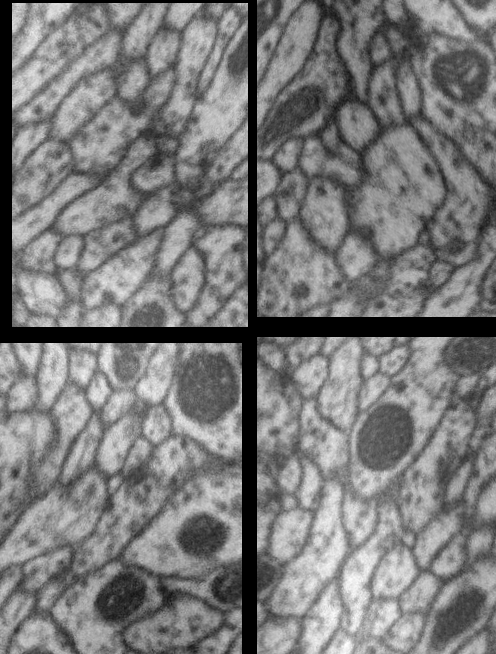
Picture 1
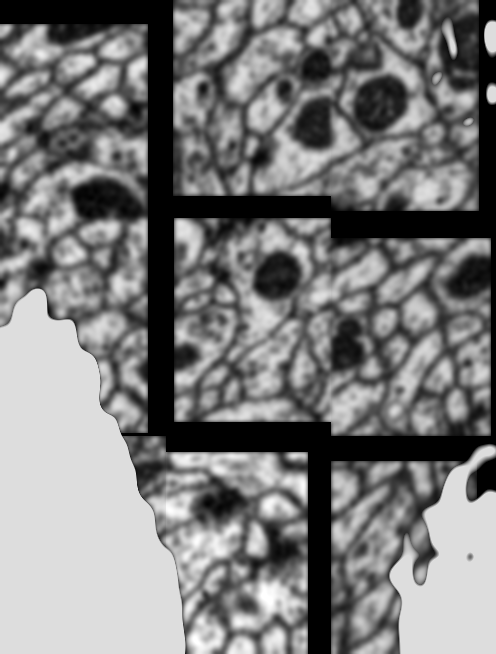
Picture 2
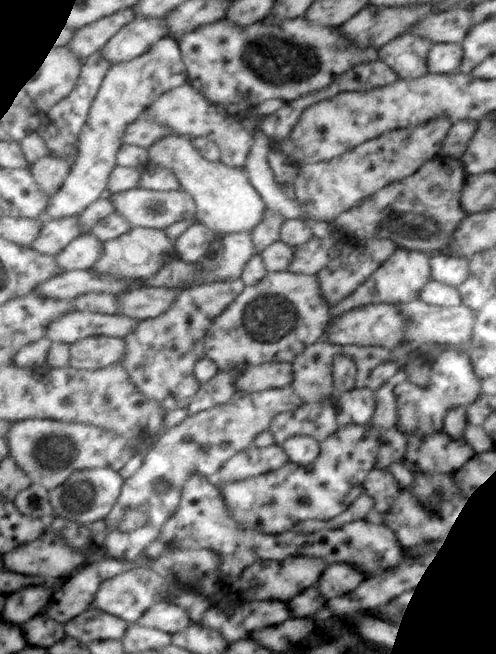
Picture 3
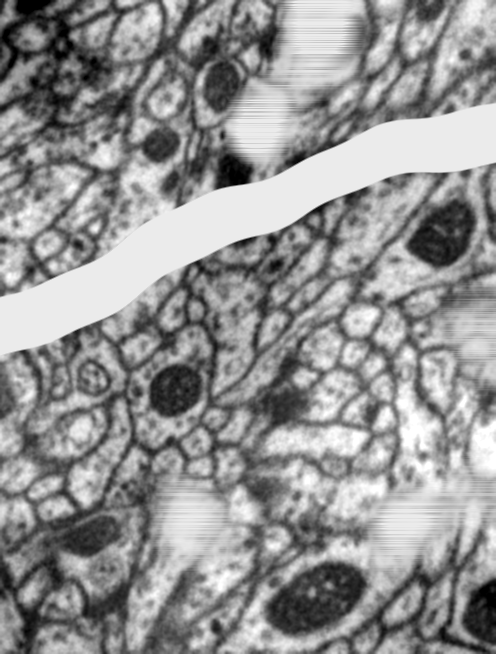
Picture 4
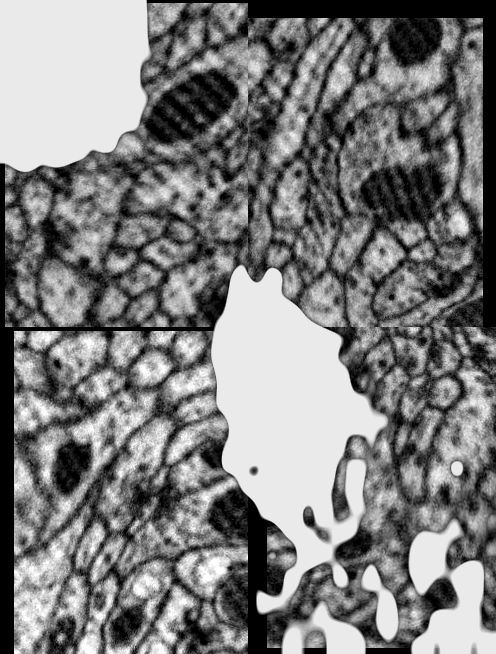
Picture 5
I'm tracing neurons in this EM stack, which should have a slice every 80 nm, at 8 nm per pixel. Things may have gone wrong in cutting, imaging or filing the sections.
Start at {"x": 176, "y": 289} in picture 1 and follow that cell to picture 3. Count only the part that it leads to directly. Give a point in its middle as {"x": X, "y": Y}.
{"x": 193, "y": 245}

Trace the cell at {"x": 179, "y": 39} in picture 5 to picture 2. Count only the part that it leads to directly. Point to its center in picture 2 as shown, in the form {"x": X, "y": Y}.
{"x": 272, "y": 646}

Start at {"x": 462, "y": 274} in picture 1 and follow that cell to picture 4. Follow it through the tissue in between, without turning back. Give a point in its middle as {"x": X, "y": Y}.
{"x": 18, "y": 215}

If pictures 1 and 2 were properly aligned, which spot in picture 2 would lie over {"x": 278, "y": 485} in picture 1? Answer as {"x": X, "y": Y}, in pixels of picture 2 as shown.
{"x": 259, "y": 166}

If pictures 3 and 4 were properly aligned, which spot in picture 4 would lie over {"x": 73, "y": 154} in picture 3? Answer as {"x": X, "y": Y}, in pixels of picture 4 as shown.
{"x": 432, "y": 385}

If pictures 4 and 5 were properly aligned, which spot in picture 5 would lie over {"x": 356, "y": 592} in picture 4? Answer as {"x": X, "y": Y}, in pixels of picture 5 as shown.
{"x": 153, "y": 121}

